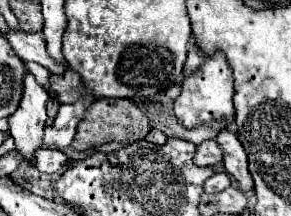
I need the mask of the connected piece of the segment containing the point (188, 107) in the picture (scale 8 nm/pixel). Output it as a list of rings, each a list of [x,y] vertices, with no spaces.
[[[218,51],[218,55],[206,57],[206,61],[194,73],[184,75],[180,87],[182,91],[174,101],[174,113],[178,117],[178,123],[184,125],[186,129],[192,129],[200,123],[208,123],[220,117],[234,117],[234,105],[232,105],[234,77],[226,61],[226,55],[222,51]]]

